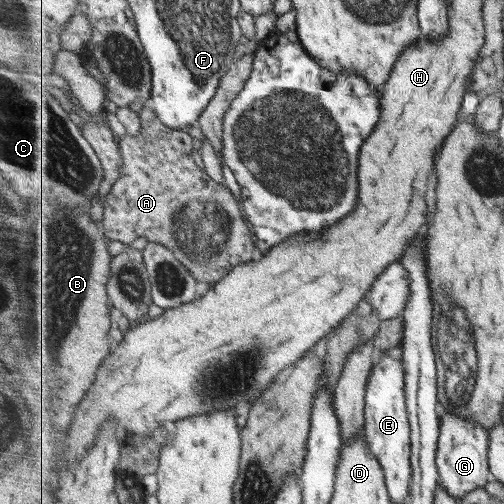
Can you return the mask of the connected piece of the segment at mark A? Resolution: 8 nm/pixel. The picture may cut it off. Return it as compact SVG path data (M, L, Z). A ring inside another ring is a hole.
M148 103L140 112L141 132L137 136L125 134L118 138L123 155L123 170L111 186L110 194L105 200L102 225L105 236L111 241L120 241L131 245L133 240L145 237L148 243L158 243L174 252L178 260L203 282L203 290L212 290L232 268L239 264L253 262L258 258L258 251L253 232L243 218L237 200L225 184L219 184L197 166L193 158L193 149L198 143L187 131L175 130L155 114Z

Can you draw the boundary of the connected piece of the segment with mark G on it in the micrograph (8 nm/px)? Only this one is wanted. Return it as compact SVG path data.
M439 408L441 414L440 437L436 463L440 474L440 484L449 494L461 499L464 495L485 486L492 479L489 453L490 436L488 431L469 418L461 418L455 412Z

